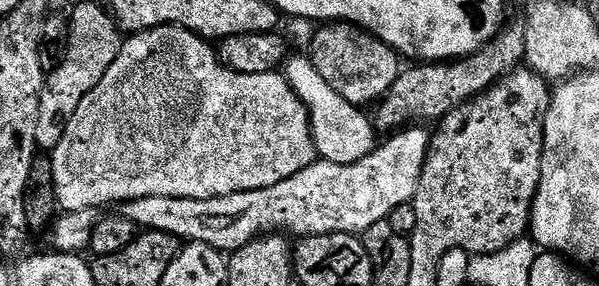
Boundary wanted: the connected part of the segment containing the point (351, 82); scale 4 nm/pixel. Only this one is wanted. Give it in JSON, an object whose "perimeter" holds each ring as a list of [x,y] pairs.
{"perimeter":[[[323,23],[311,37],[309,58],[315,64],[329,86],[336,89],[337,94],[349,103],[367,107],[367,104],[378,102],[397,83],[401,72],[400,54],[395,52],[381,39],[366,33],[358,25],[346,23]]]}

